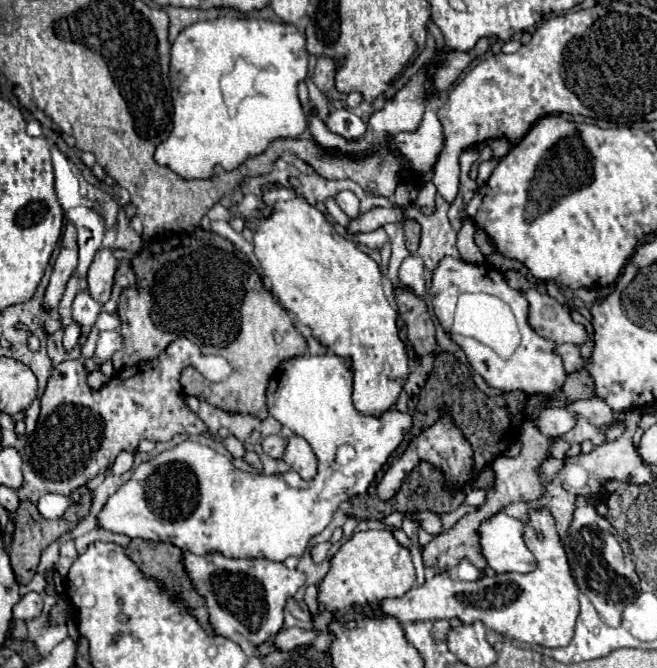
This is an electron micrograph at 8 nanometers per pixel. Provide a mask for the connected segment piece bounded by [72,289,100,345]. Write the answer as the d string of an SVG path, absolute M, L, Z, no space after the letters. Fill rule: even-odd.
M88 289L78 291L74 297L74 303L72 303L72 317L74 317L74 321L78 321L82 325L82 335L78 339L78 345L84 343L84 339L86 339L90 327L94 325L98 313L100 313L100 305L88 295Z

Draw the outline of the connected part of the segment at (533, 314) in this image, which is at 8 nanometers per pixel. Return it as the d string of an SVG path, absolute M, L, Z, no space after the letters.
M528 289L524 295L528 299L528 323L540 337L554 343L574 343L574 345L580 345L586 341L584 327L574 323L570 313L554 297L550 297L548 293L540 293L538 289Z

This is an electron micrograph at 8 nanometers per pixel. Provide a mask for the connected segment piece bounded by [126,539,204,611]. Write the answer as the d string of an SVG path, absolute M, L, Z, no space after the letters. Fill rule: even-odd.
M136 539L126 545L126 553L138 563L144 575L160 579L166 589L176 593L192 611L204 605L204 597L192 587L192 579L188 579L184 569L182 549L174 547L172 543Z

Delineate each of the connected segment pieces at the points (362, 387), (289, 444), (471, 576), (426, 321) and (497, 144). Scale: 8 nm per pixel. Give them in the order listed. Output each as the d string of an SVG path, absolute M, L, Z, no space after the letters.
M266 183L264 189L262 189L262 203L270 209L270 215L268 217L262 217L256 221L256 231L254 231L254 255L258 257L260 265L262 265L262 273L264 277L270 279L272 283L272 295L274 299L284 307L284 309L290 309L296 313L298 321L308 325L314 333L316 339L320 339L320 343L324 343L328 347L330 353L336 353L336 355L344 355L344 357L350 357L352 359L352 365L354 365L354 405L360 413L364 415L380 415L384 413L388 407L392 407L396 401L398 401L398 395L402 391L402 385L406 383L406 377L408 377L408 355L406 355L406 345L400 341L398 337L398 327L396 327L396 317L398 317L398 311L388 303L386 295L384 295L384 287L382 287L382 275L380 275L380 269L376 265L376 261L372 257L368 257L366 253L362 253L358 249L358 245L354 241L348 241L344 239L336 229L334 229L334 223L322 213L318 211L316 207L310 205L298 191L294 191L294 187L284 187L284 185L276 185L276 183Z
M292 435L286 439L286 451L282 457L302 479L312 479L316 475L316 455L306 439Z
M460 561L460 565L456 567L456 573L454 573L458 579L464 579L464 581L474 581L480 577L480 571L468 563L468 561Z
M396 287L394 295L400 317L404 319L408 329L408 339L414 345L416 355L422 357L426 353L432 353L436 347L436 339L434 339L434 323L430 319L426 301L408 287Z
M494 139L494 141L488 141L488 143L482 143L482 145L476 145L478 149L482 149L484 145L490 145L492 149L494 149L494 157L504 157L508 151L511 149L510 143L508 143L508 139Z

